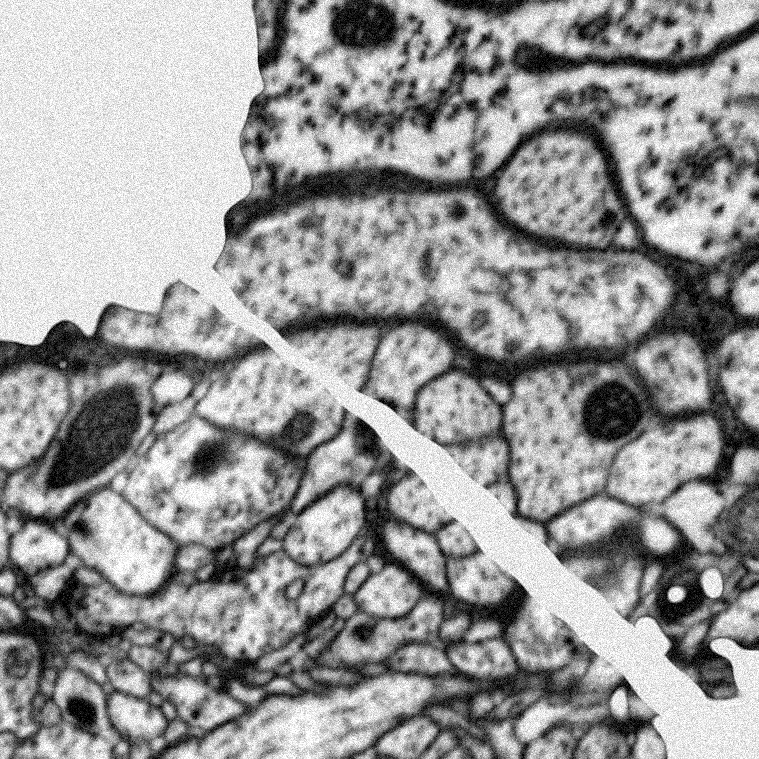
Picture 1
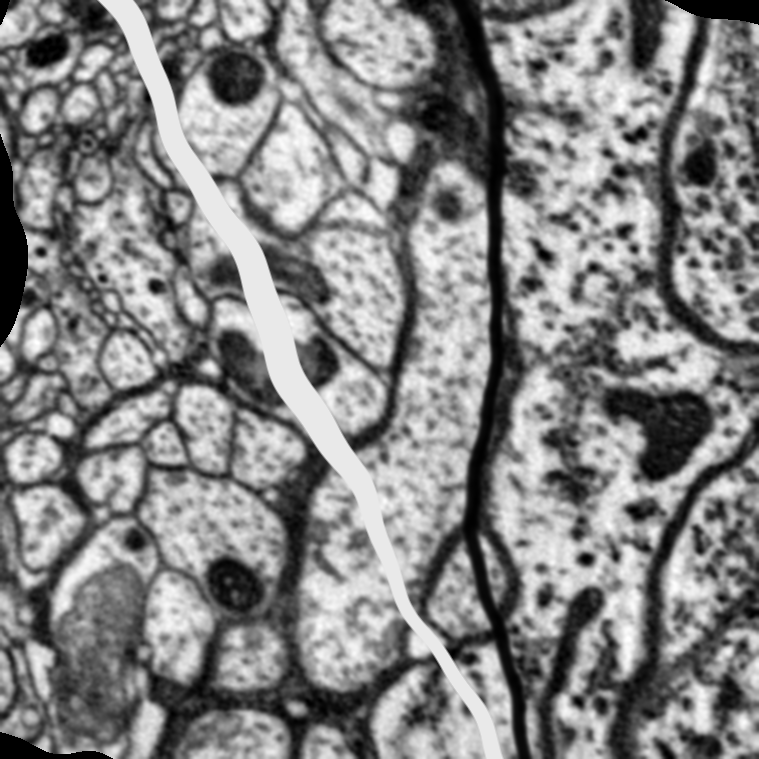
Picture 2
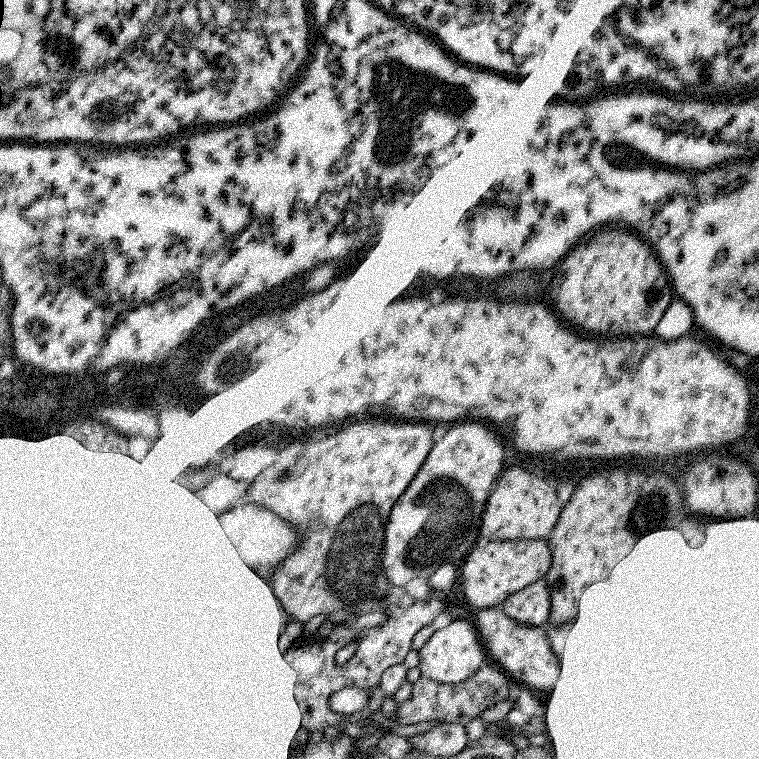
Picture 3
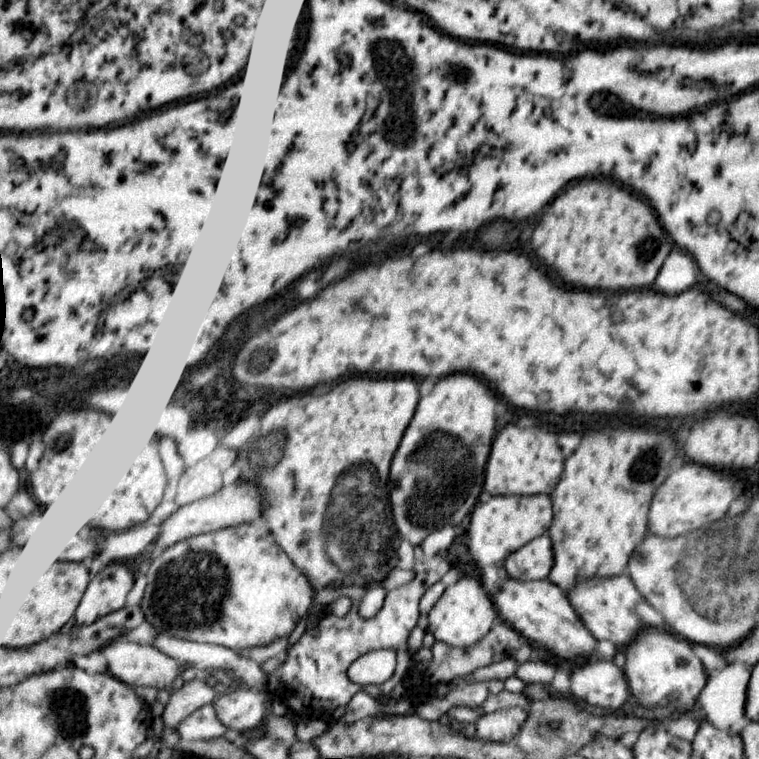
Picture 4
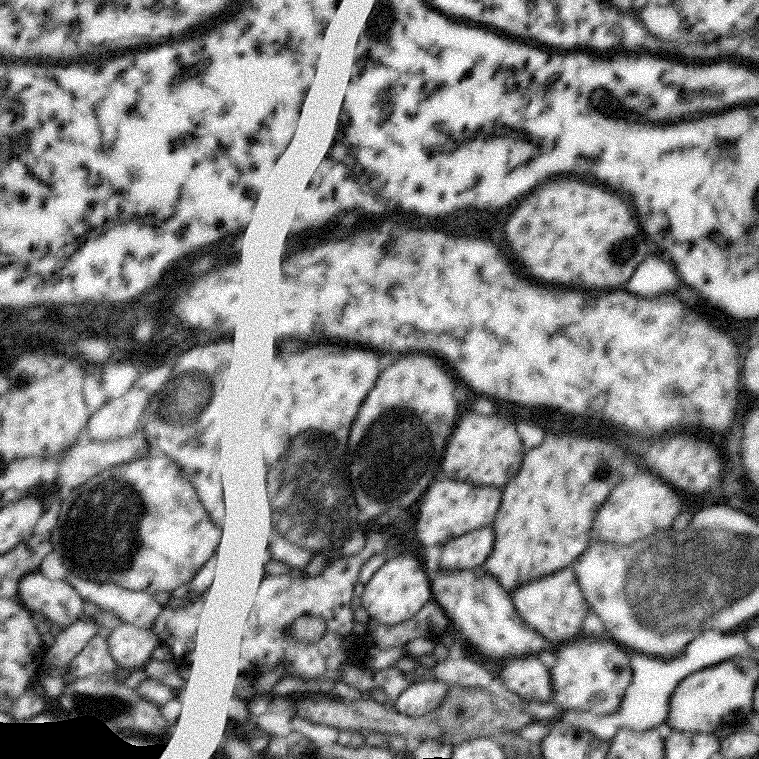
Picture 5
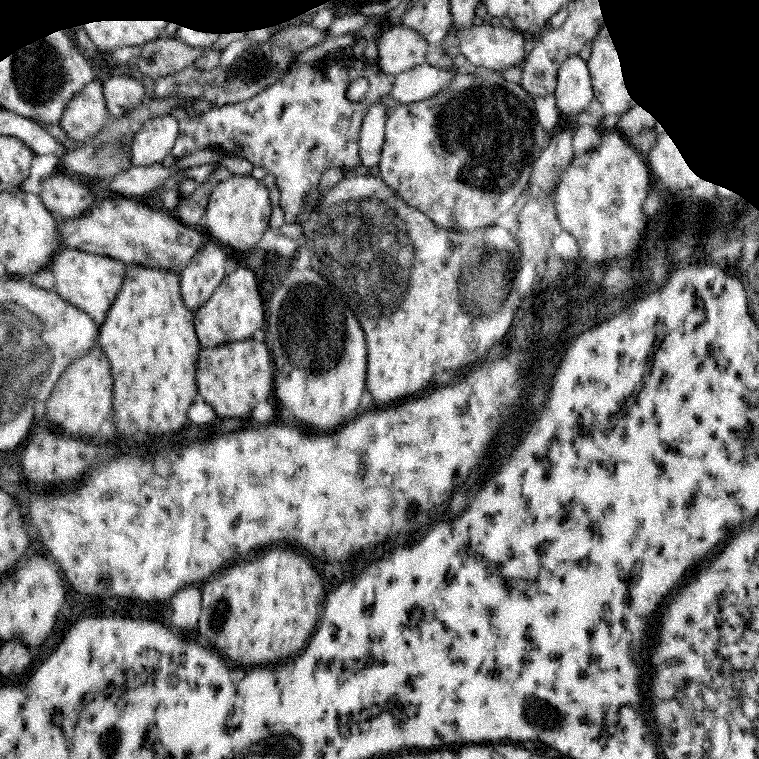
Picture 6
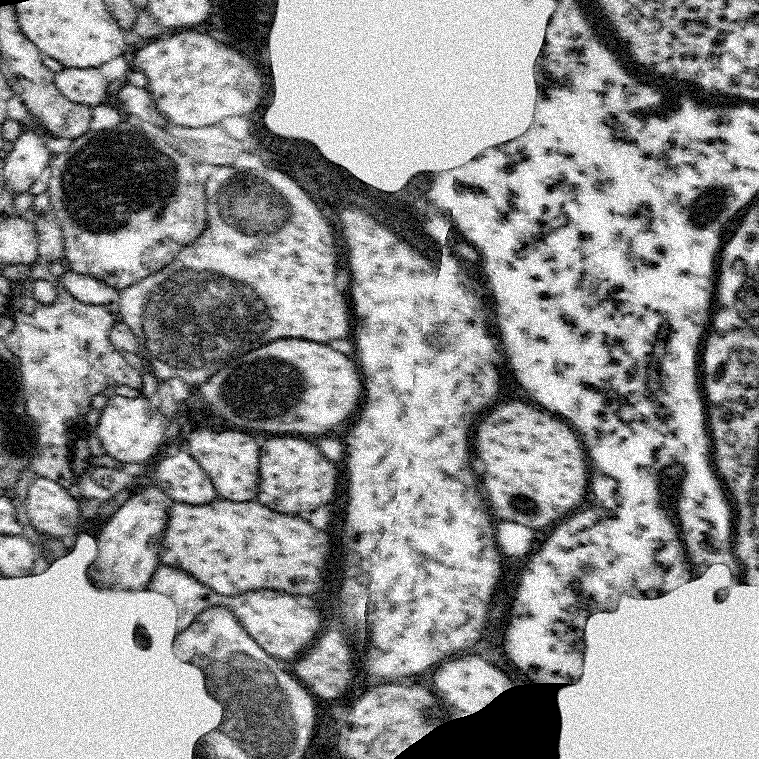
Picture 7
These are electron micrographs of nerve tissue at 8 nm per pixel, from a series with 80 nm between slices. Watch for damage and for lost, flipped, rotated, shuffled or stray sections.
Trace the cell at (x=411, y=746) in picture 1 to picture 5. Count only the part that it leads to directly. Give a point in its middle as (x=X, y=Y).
(x=418, y=700)

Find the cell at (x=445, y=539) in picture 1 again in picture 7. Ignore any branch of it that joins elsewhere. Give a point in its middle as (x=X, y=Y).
(x=178, y=476)

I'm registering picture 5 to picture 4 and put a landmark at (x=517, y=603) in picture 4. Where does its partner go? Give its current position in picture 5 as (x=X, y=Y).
(x=452, y=585)

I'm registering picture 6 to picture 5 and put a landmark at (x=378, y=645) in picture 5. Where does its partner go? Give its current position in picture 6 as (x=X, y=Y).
(x=224, y=161)

